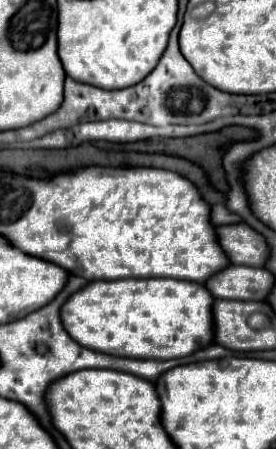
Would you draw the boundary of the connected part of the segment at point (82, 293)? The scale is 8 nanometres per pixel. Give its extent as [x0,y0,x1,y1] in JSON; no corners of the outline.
[61,278,213,360]

